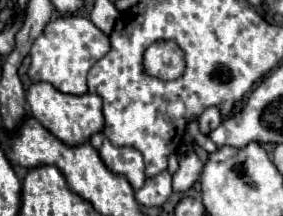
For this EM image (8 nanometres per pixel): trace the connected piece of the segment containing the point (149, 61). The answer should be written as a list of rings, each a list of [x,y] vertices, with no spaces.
[[[158,40],[144,52],[144,72],[160,80],[176,80],[184,74],[184,50],[174,40]]]

